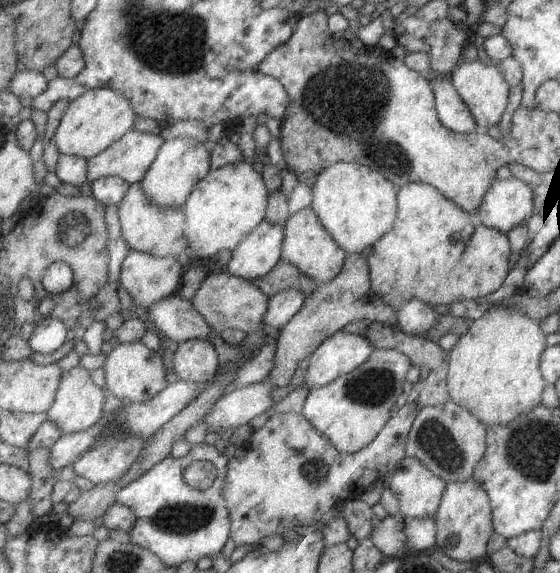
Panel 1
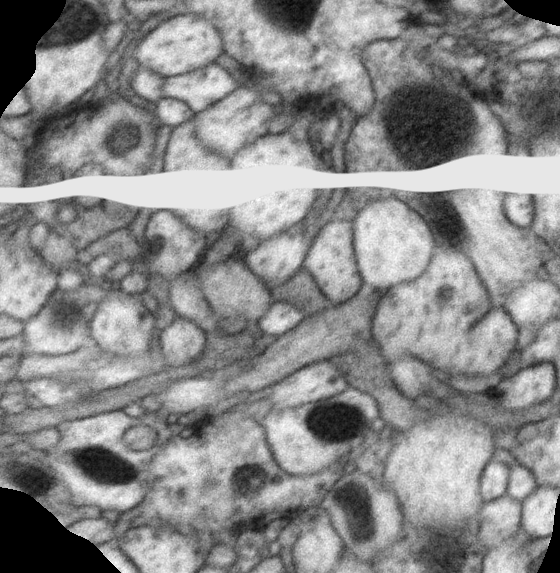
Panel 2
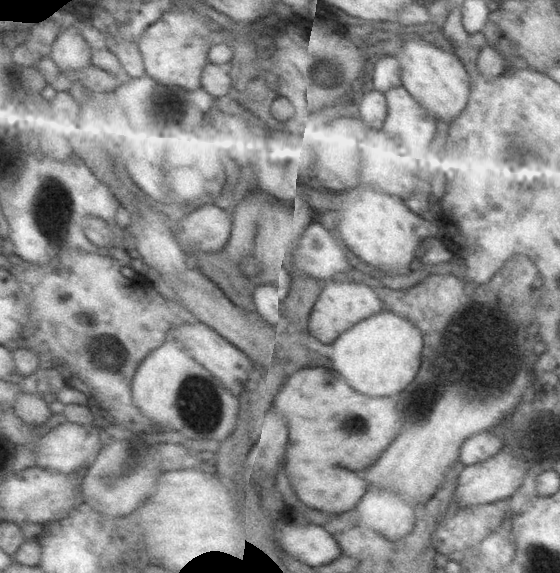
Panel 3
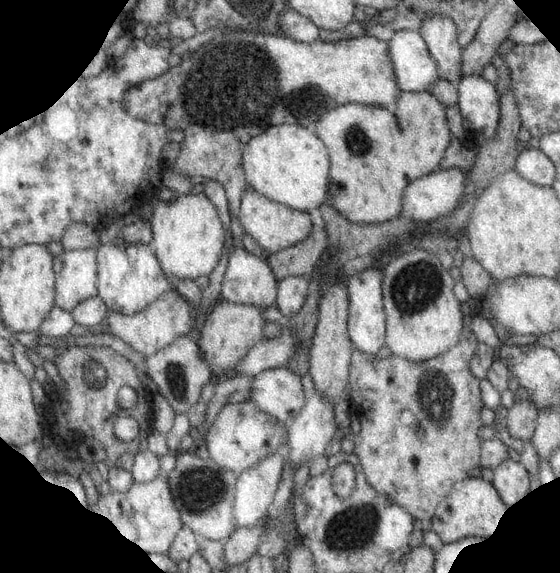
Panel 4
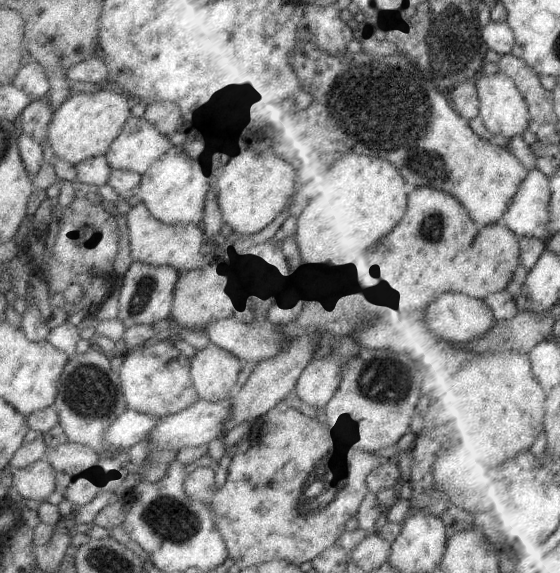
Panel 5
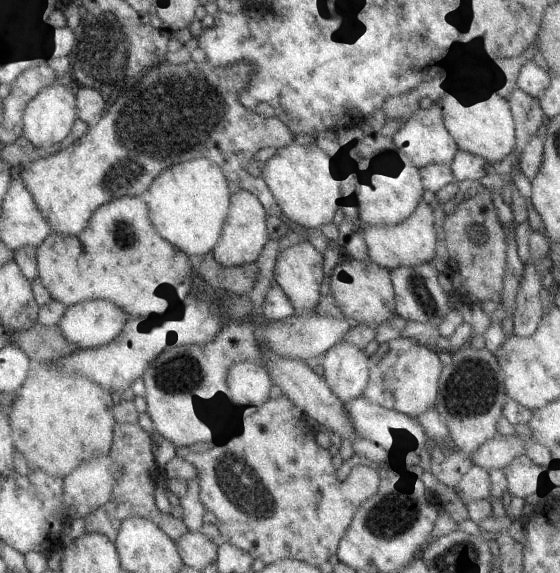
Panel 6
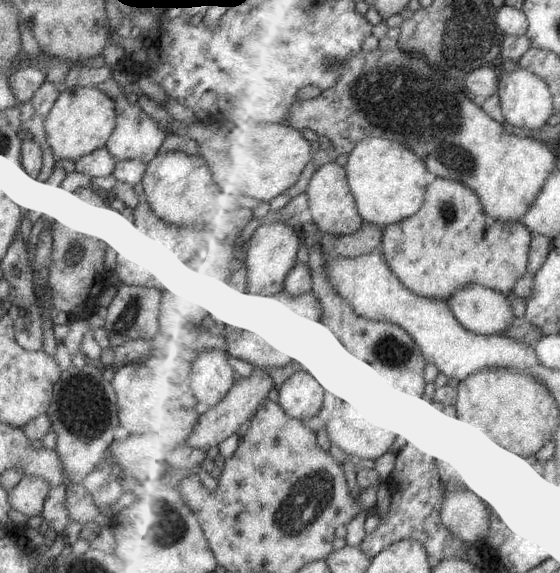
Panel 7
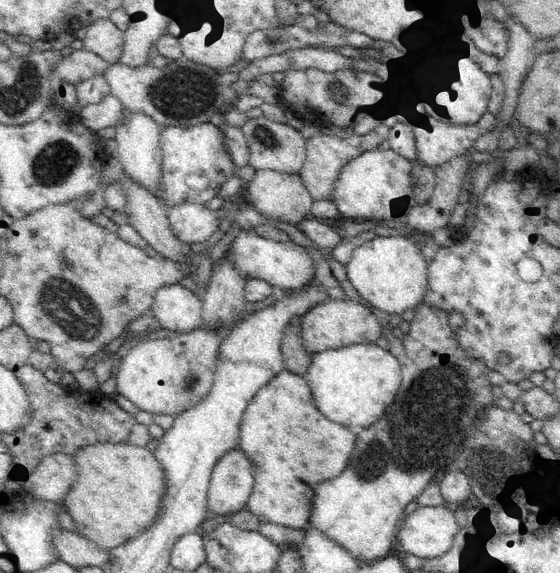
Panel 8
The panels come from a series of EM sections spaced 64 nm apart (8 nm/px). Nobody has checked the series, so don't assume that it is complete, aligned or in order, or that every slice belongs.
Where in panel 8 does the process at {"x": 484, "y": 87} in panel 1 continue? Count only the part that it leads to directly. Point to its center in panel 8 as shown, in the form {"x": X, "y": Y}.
{"x": 428, "y": 532}

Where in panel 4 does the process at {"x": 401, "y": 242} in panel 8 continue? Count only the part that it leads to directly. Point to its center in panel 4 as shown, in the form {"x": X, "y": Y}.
{"x": 190, "y": 239}

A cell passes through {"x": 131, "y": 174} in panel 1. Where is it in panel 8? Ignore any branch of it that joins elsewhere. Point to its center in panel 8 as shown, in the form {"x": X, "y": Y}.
{"x": 435, "y": 145}

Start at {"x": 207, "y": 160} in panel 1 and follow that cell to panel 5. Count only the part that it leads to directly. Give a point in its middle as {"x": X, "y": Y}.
{"x": 176, "y": 188}

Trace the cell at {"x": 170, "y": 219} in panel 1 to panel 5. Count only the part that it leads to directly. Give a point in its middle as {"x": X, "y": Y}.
{"x": 151, "y": 242}

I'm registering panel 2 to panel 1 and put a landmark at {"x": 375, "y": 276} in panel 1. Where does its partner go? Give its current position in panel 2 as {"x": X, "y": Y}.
{"x": 381, "y": 315}

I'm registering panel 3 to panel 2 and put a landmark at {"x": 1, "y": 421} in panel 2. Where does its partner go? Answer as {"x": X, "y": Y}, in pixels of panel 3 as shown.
{"x": 42, "y": 104}

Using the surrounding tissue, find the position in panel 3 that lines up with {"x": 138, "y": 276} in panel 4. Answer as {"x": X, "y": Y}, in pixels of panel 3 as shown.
{"x": 384, "y": 166}

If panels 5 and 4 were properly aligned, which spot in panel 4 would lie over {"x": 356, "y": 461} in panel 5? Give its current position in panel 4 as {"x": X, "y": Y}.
{"x": 447, "y": 364}

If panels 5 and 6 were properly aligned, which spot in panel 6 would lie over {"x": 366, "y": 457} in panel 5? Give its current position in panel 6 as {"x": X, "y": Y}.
{"x": 196, "y": 452}

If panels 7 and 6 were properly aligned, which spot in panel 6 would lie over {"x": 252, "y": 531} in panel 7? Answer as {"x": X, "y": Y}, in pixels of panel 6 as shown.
{"x": 299, "y": 522}

